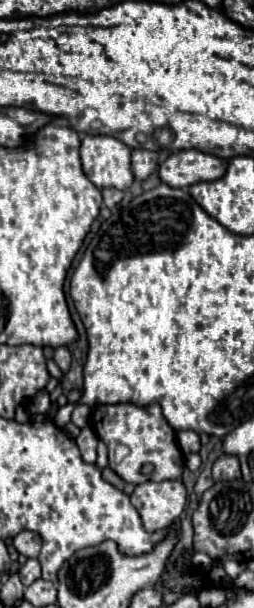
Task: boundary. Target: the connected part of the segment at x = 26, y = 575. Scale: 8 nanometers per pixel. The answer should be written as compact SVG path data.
M33 558L27 560L25 566L19 570L19 578L21 578L23 586L29 586L29 584L33 584L37 578L41 578L41 566L39 566L39 562L33 560Z

